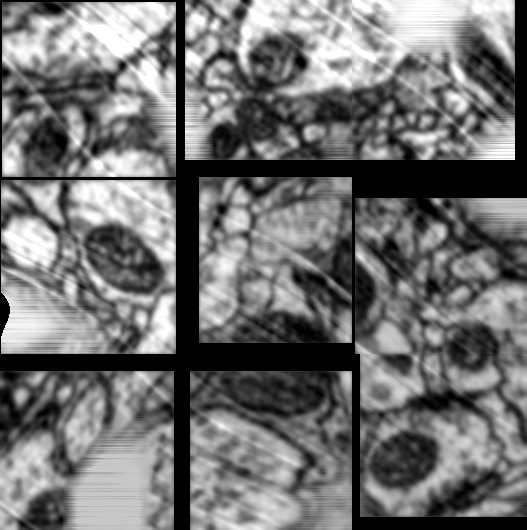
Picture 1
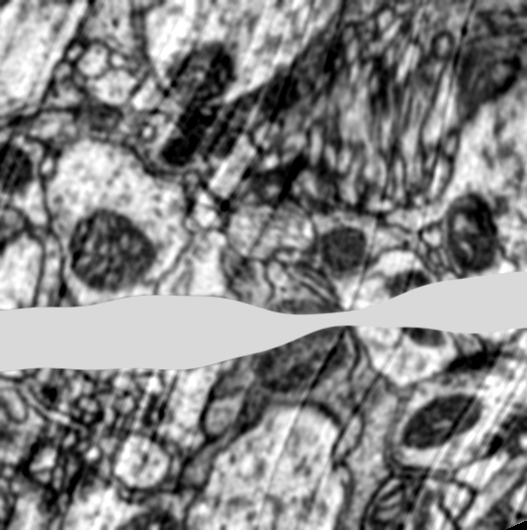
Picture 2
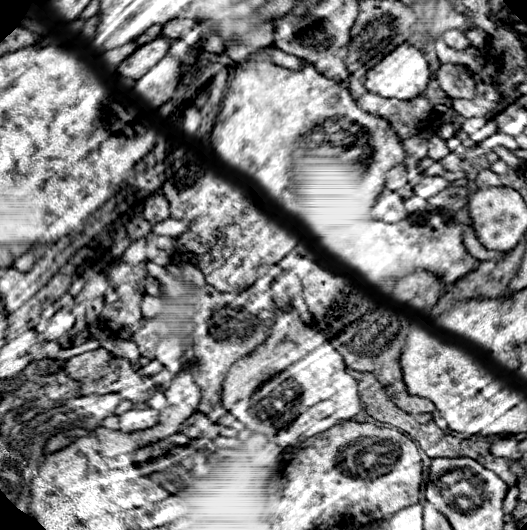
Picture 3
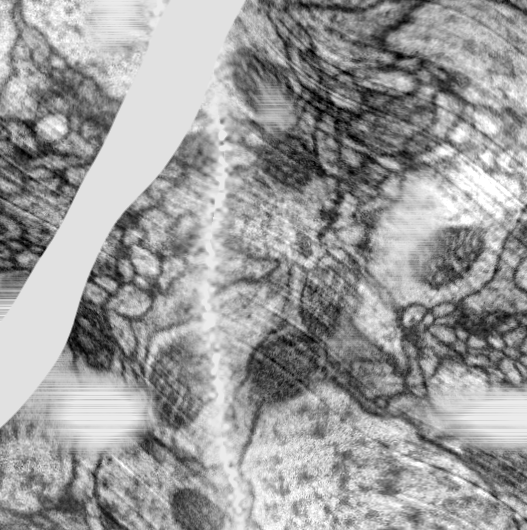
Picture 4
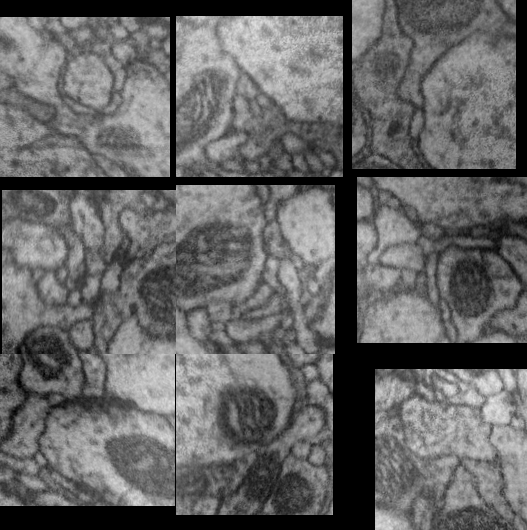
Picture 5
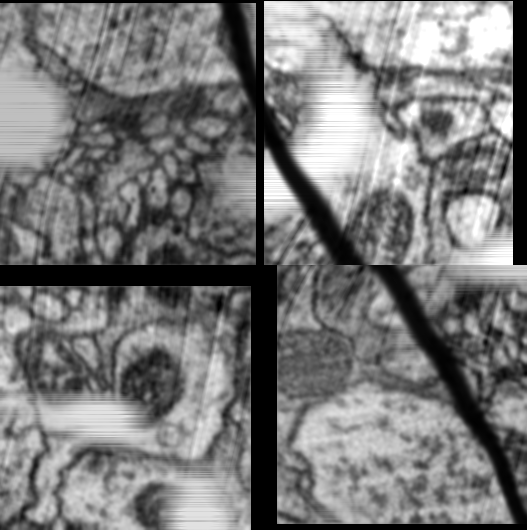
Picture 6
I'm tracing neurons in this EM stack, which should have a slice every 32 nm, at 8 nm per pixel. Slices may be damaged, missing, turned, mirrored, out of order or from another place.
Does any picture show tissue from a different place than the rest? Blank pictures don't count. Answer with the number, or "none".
none

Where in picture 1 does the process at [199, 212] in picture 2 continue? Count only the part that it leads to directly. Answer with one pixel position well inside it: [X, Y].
[237, 221]

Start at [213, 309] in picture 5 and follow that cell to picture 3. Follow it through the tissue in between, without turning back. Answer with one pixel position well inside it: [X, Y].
[397, 181]

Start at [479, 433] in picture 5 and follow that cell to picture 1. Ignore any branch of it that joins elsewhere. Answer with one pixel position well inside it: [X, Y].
[313, 224]

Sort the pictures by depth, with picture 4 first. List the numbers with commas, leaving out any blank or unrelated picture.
4, 6, 3, 2, 1, 5

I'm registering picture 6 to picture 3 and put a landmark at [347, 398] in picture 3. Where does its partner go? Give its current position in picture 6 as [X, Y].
[199, 438]

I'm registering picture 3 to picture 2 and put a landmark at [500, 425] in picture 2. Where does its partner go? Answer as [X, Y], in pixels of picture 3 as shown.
[351, 505]

